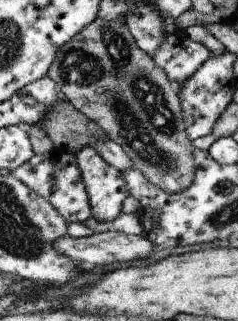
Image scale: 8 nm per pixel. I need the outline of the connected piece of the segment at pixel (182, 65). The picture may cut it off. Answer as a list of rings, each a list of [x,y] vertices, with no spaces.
[[[179,31],[182,37],[177,37],[178,32],[170,33],[152,55],[154,63],[164,69],[168,79],[179,87],[184,81],[188,81],[196,69],[202,65],[211,55],[210,51],[202,45],[188,39],[186,31]]]

